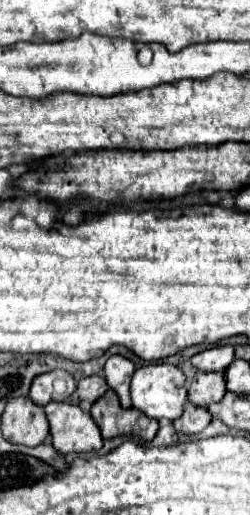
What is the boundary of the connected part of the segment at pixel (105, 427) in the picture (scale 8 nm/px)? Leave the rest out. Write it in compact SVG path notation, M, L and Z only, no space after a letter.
M108 389L94 405L90 415L102 431L104 439L118 435L140 435L142 439L152 439L158 431L158 421L146 417L138 409L122 409L118 395Z

